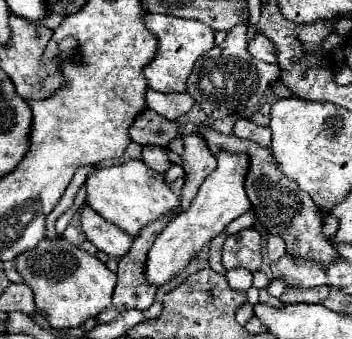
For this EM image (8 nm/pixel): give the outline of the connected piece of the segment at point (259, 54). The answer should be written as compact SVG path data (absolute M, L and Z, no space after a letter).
M258 34L248 44L248 50L256 60L262 60L262 62L268 62L268 64L276 64L276 46L272 46L272 42L268 42L268 38L264 38L262 34Z

